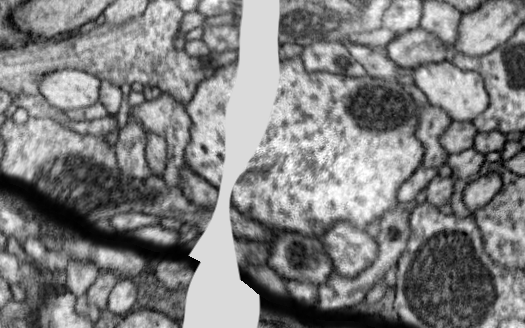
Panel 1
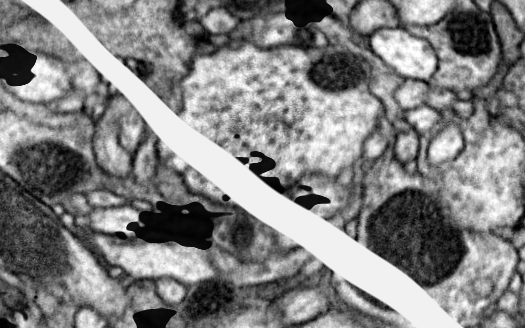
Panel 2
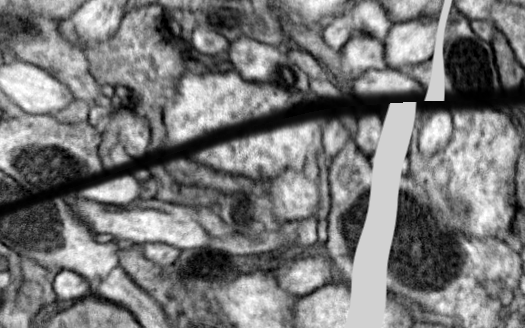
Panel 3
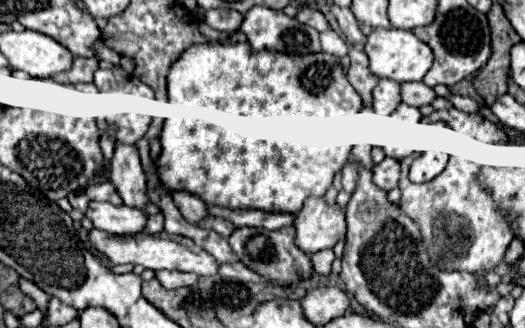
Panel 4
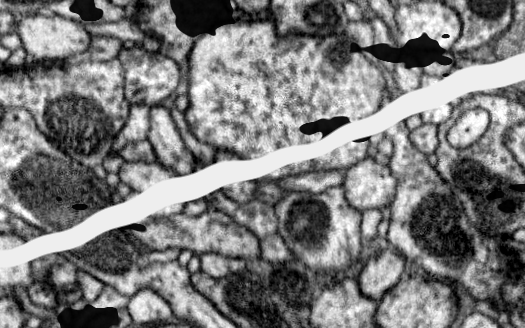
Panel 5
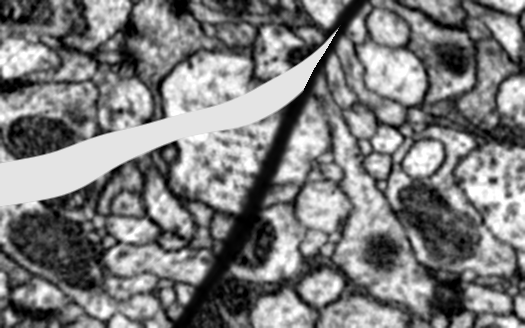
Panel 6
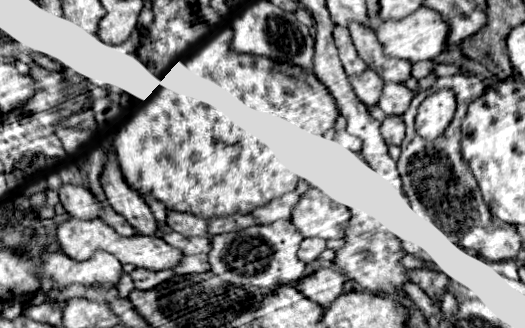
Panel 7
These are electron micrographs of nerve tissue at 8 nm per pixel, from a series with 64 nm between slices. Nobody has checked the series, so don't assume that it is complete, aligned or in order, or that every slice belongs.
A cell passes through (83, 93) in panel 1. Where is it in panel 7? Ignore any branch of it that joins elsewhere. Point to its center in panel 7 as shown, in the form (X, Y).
(7, 87)

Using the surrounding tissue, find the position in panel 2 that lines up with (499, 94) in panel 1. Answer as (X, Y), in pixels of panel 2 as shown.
(446, 58)

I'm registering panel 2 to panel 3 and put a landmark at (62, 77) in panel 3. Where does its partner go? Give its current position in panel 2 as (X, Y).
(60, 63)

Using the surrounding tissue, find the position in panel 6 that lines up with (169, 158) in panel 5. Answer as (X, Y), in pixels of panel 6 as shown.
(162, 215)

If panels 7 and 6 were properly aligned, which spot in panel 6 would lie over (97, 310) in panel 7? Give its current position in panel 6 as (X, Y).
(136, 327)

